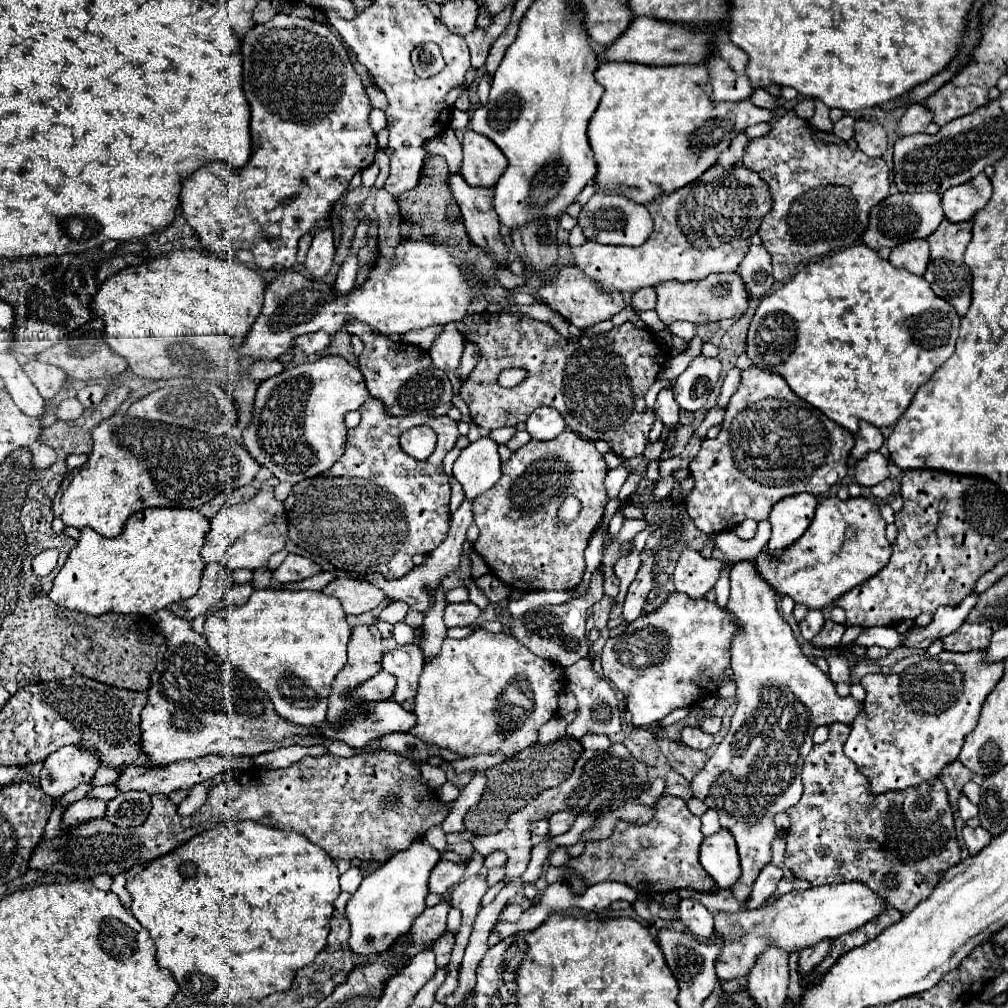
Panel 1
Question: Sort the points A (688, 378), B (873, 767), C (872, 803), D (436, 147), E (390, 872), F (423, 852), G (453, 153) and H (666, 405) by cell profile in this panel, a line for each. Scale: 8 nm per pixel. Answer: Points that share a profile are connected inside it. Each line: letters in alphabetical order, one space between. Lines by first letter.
A
B
C
D G
E F
H

